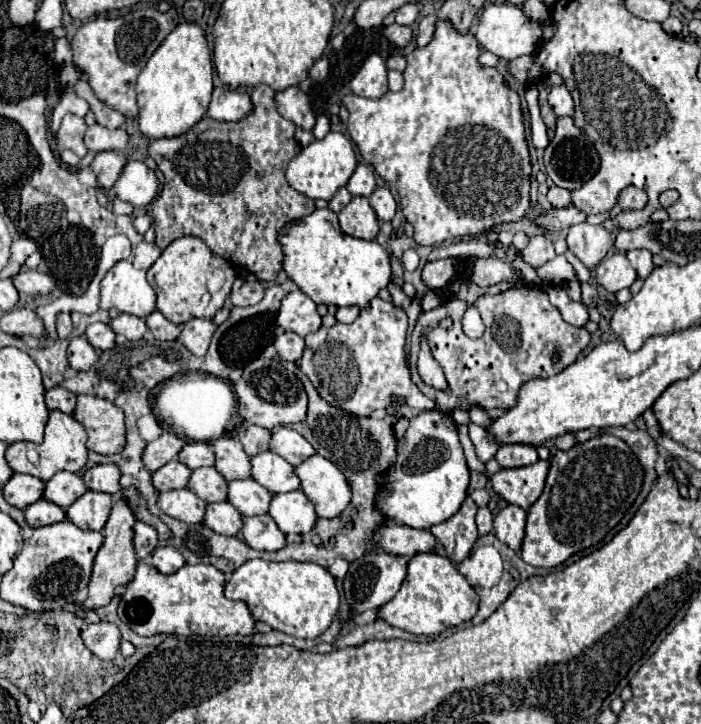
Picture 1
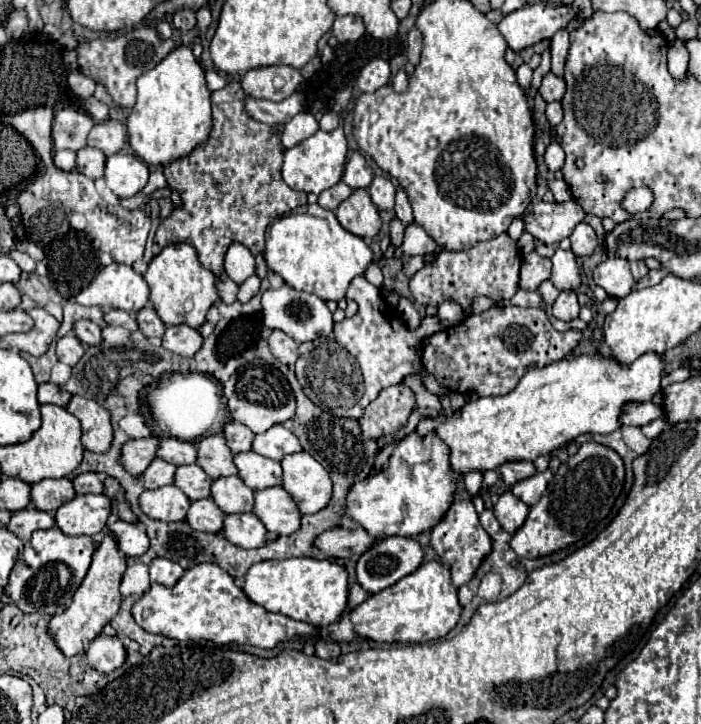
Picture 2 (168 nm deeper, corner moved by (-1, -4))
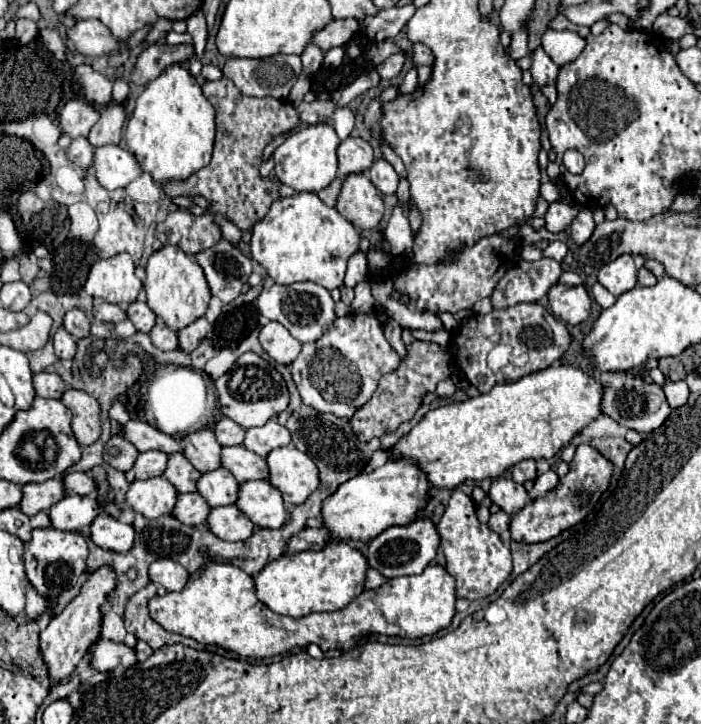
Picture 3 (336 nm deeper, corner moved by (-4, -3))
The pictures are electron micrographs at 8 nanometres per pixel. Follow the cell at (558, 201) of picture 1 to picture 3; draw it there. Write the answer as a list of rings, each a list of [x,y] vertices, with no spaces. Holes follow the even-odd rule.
[[[543,183],[541,185],[541,197],[547,201],[547,203],[553,203],[553,201],[559,201],[559,191],[555,187],[555,183]]]

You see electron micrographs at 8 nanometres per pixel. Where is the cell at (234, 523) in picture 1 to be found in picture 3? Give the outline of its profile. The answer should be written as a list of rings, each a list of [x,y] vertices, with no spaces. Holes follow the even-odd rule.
[[[185,493],[185,495],[179,495],[177,505],[173,509],[173,517],[177,517],[185,525],[197,527],[205,523],[205,519],[209,517],[209,511],[211,507],[209,503],[205,503],[205,499],[201,499],[201,495]]]

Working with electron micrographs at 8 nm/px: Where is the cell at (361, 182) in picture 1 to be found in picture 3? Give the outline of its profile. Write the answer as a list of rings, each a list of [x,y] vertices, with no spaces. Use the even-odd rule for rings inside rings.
[[[347,137],[337,149],[339,175],[347,177],[353,173],[367,173],[373,165],[373,149],[361,137]]]

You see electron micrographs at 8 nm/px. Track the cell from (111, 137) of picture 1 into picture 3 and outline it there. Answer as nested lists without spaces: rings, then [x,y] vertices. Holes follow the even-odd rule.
[[[109,103],[105,109],[101,109],[101,119],[93,125],[89,133],[89,143],[93,147],[117,145],[121,141],[123,123],[125,123],[123,107],[117,103]]]

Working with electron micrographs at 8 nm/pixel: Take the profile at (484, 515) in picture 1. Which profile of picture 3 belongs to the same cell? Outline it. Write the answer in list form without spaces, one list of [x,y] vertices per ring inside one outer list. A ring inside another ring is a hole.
[[[499,511],[499,513],[491,515],[491,519],[489,519],[489,523],[487,523],[487,525],[489,525],[495,533],[503,533],[503,531],[507,531],[507,529],[509,529],[509,523],[511,523],[511,517],[509,517],[507,513]]]

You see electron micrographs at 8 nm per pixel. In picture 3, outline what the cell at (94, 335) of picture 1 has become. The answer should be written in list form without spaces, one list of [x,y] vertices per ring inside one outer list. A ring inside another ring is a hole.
[[[71,309],[65,319],[63,319],[63,325],[65,329],[77,337],[77,339],[83,339],[83,337],[89,337],[91,333],[91,321],[87,319],[87,315],[81,311],[81,309]]]

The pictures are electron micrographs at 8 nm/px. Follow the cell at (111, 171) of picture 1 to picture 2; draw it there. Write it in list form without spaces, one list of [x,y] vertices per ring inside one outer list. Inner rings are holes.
[[[86,146],[76,152],[76,164],[84,176],[96,180],[96,178],[102,178],[102,168],[106,166],[106,156],[102,152],[98,152],[96,148]]]

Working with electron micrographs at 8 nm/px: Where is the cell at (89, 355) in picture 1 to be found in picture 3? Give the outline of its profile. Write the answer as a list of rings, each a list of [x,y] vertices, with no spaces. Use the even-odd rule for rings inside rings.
[[[59,327],[57,333],[53,335],[53,347],[59,359],[73,359],[77,353],[77,343],[75,339],[65,331],[65,327]]]

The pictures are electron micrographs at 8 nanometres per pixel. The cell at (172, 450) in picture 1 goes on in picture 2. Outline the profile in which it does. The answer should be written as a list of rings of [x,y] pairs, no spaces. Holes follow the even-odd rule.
[[[142,438],[142,440],[128,440],[120,452],[120,464],[132,474],[140,476],[146,470],[146,464],[154,460],[154,448],[158,448],[158,438]]]

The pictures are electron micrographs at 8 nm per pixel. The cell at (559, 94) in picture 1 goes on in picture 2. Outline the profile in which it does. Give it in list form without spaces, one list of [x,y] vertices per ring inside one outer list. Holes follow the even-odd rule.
[[[548,72],[548,74],[544,74],[544,78],[542,78],[542,84],[540,84],[540,94],[542,94],[542,98],[546,100],[546,102],[550,102],[550,100],[560,100],[562,96],[564,96],[564,80],[562,78],[558,78],[554,72]]]

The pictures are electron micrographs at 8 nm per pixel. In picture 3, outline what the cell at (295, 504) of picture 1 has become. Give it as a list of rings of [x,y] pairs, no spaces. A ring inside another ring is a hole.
[[[269,481],[241,483],[237,507],[253,521],[253,525],[263,529],[281,529],[291,517],[281,493]]]

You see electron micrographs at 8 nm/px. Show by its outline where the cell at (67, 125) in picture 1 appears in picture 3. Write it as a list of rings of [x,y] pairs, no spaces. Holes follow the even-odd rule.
[[[71,99],[65,103],[65,107],[59,113],[59,125],[65,135],[71,139],[75,137],[87,137],[91,127],[97,123],[99,113],[91,103]]]

